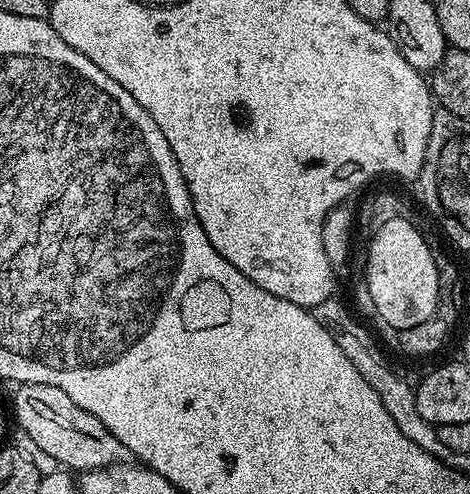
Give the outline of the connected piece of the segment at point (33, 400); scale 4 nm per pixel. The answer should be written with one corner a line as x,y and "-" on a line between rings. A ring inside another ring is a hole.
22,383
16,390
16,419
19,430
30,435
31,440
43,452
54,457
61,468
72,473
83,473
109,467
115,463
123,463
129,458
126,445
98,421
82,405
74,405
62,389
45,383

